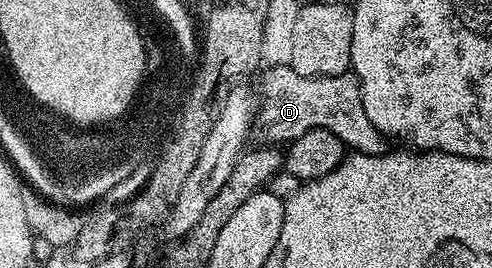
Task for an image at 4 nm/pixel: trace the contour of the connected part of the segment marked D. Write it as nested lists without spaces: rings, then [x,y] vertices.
[[[290,64],[273,66],[263,77],[263,93],[261,89],[259,112],[255,115],[253,126],[254,136],[263,140],[260,142],[275,147],[280,144],[278,141],[293,142],[310,129],[333,131],[344,147],[357,153],[377,155],[389,149],[388,138],[377,131],[377,127],[369,123],[369,115],[365,115],[359,81],[354,73],[348,71],[336,77],[306,77],[297,75]]]

